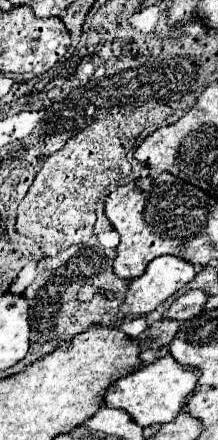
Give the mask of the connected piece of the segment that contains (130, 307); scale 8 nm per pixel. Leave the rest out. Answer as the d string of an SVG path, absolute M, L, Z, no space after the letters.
M164 256L152 260L148 270L140 278L130 282L126 300L120 306L118 316L126 316L126 314L142 316L152 312L168 296L172 296L176 290L192 282L196 274L198 274L196 266L184 262L182 258Z

